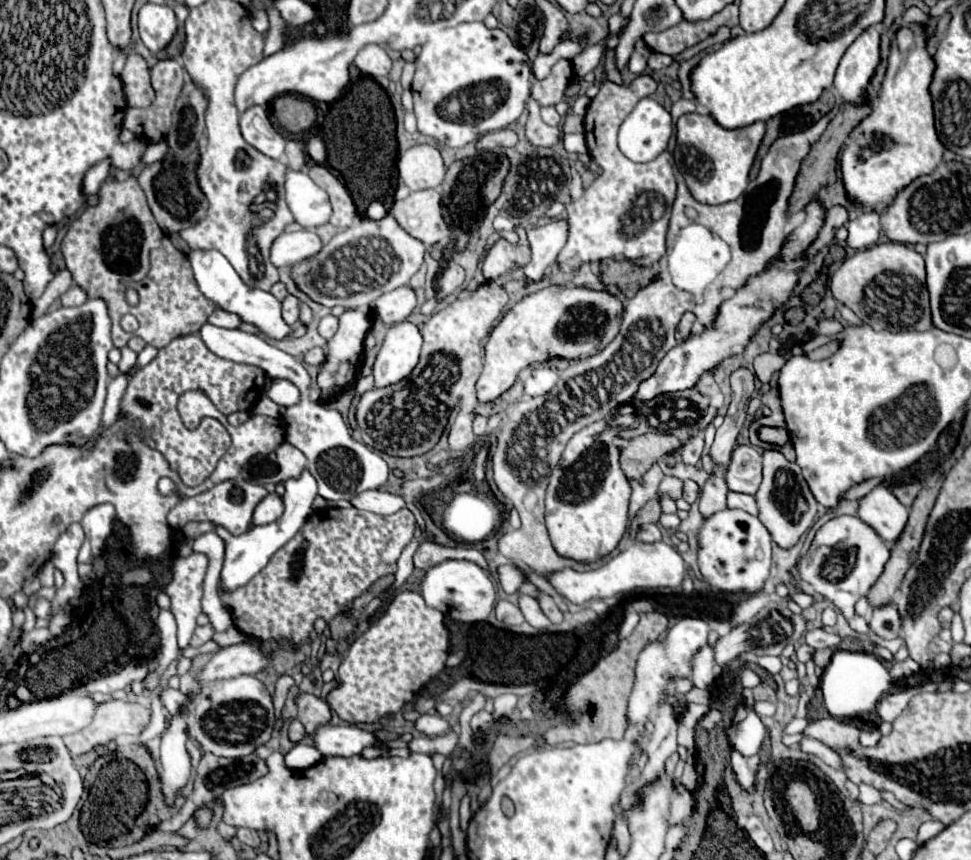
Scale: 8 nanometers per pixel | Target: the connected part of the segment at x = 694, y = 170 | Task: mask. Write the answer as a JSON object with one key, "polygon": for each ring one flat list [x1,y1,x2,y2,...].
{"polygon":[[683,114,677,120,677,148,673,156,675,166,681,170,693,198,703,204,723,204,739,198,749,184,749,170,763,134,763,122,743,126,743,130,723,130,723,126,719,126,709,114]]}

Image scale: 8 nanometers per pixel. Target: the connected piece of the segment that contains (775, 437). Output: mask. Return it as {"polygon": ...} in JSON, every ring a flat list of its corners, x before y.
{"polygon":[[761,428,759,436,761,436,763,442,767,442,771,446,775,446,775,444,781,446,781,444,785,444,789,440,789,434,787,434,785,428]]}

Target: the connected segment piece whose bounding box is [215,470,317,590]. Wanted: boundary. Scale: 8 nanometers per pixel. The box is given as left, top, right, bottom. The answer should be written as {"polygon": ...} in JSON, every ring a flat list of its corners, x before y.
{"polygon":[[303,470,303,474,299,478,289,478,285,482,285,494,283,494,283,500,285,500,285,512,279,520,267,524,267,526,255,526,253,530,249,532,243,532,241,536,231,536,225,528,217,526,217,534,225,540,227,544,227,550,225,550,225,564,223,564,223,570,221,570,221,584,225,590,235,590,243,584,247,584,261,568,265,568,265,564,269,562,269,558,285,544,289,542,297,532,299,528,305,524,305,520,311,516,313,508,313,500,317,496,317,482,315,478,311,476,309,470]]}

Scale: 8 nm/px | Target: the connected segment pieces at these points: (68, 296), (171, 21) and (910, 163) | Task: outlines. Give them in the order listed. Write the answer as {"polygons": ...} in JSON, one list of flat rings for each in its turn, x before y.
{"polygons":[[[75,284,61,296,63,306,79,306,85,300,87,300,87,294,83,294,83,290,79,290,79,286,75,286]],[[145,4,139,10,139,34,151,52,161,52,177,32,177,16,171,6]],[[921,24,897,30,891,42,887,74,879,98,875,100,875,108,851,132,849,144,841,154,845,190,851,200,859,202,867,210,885,208,901,188,923,174,931,174,941,162,945,148,935,130,929,92,931,74,935,74,935,60,927,50,927,40,925,26]]]}

